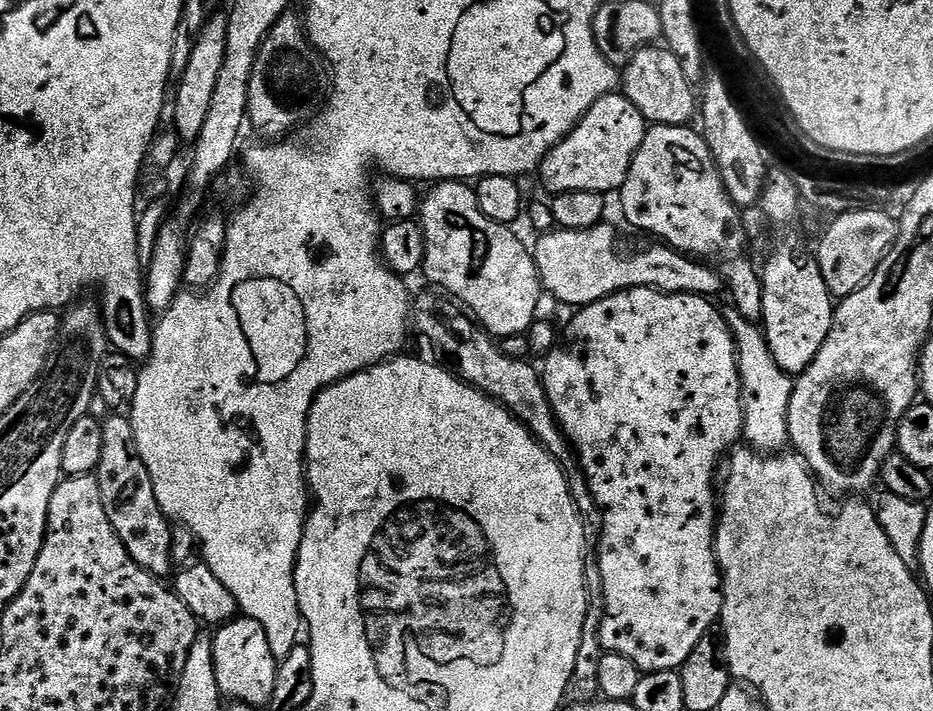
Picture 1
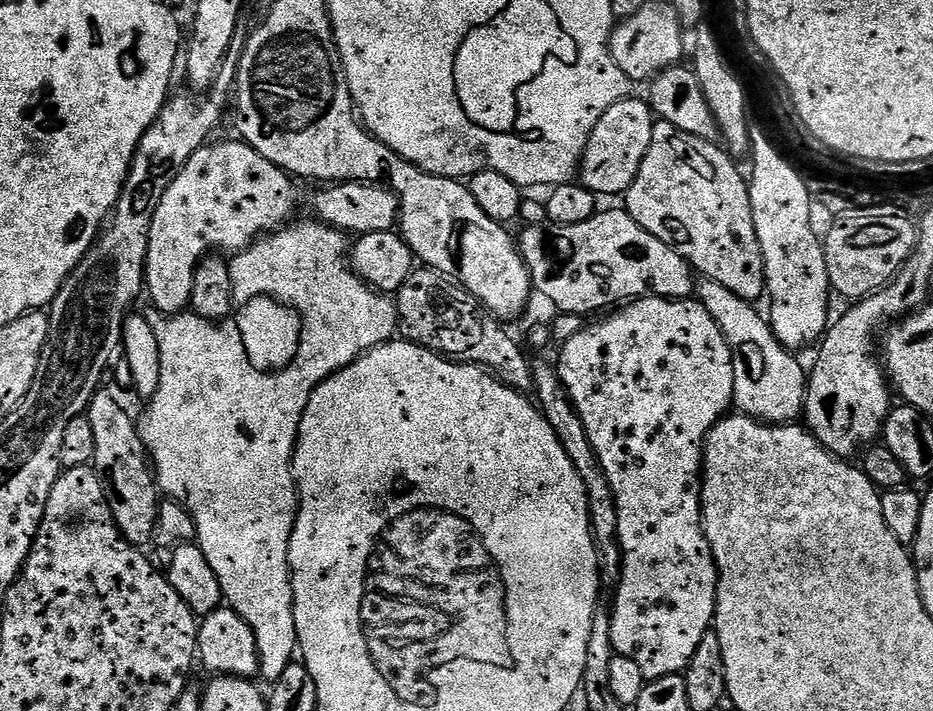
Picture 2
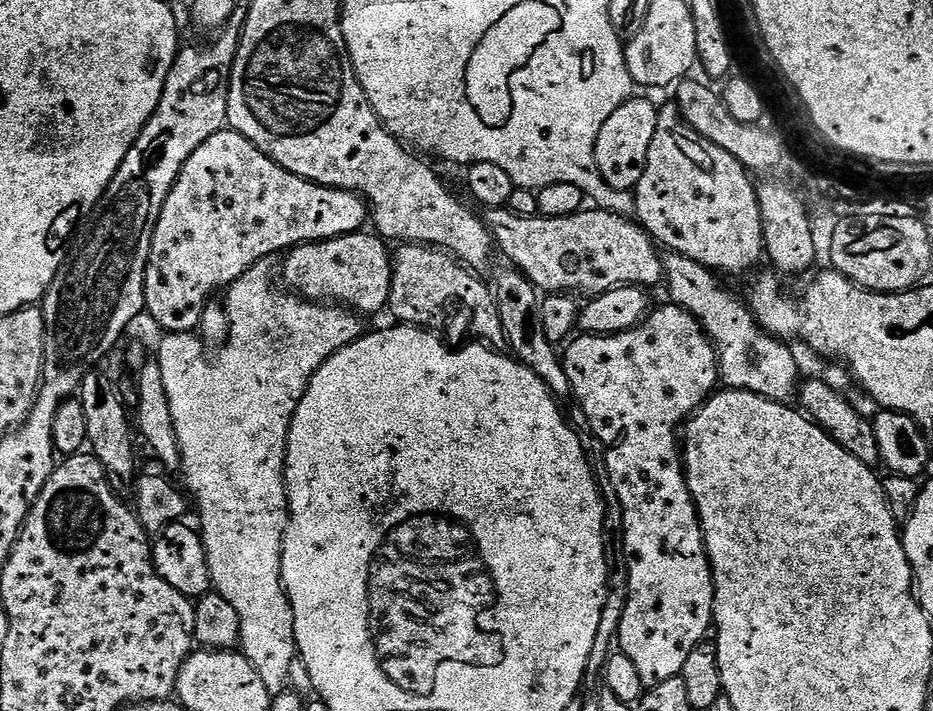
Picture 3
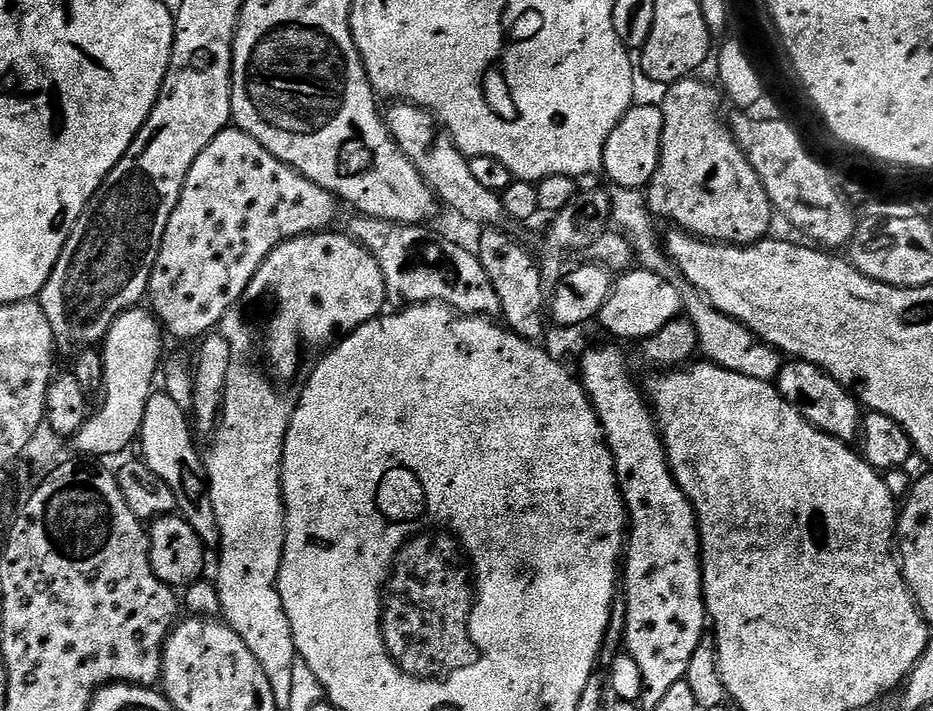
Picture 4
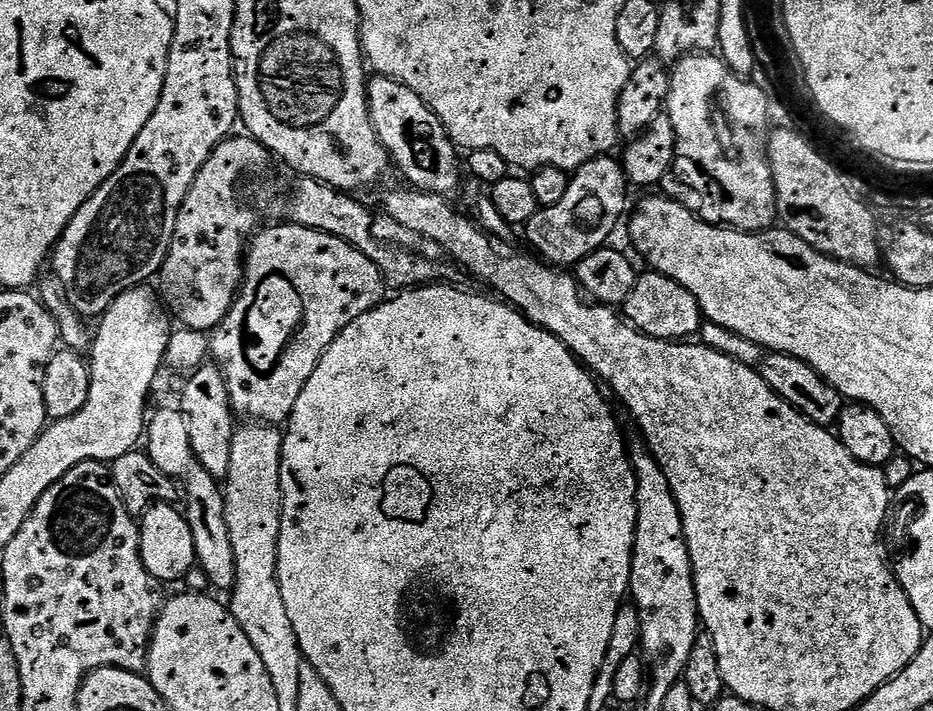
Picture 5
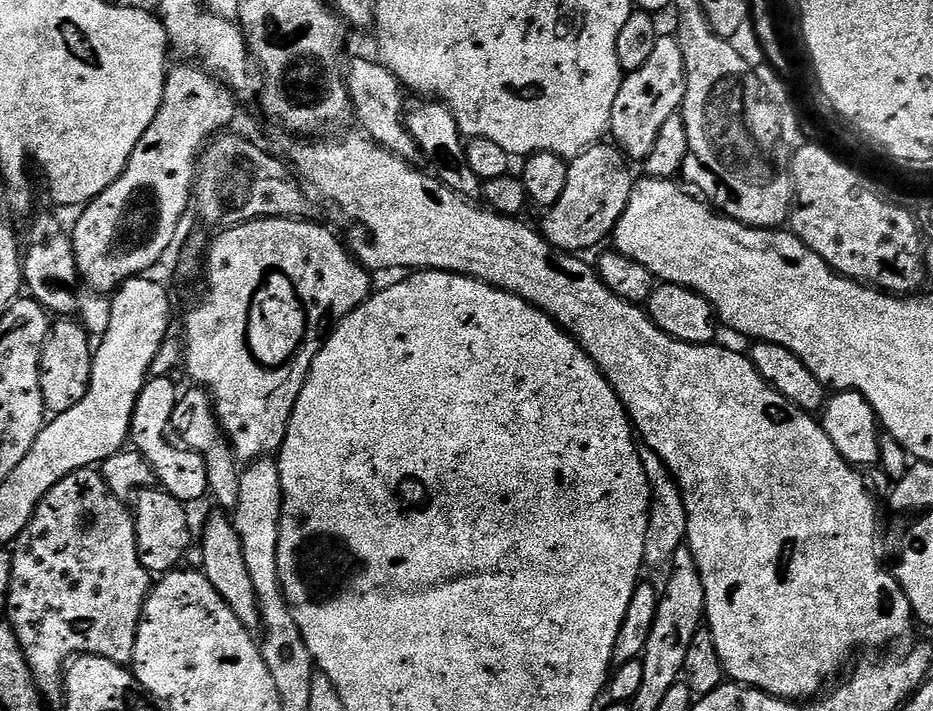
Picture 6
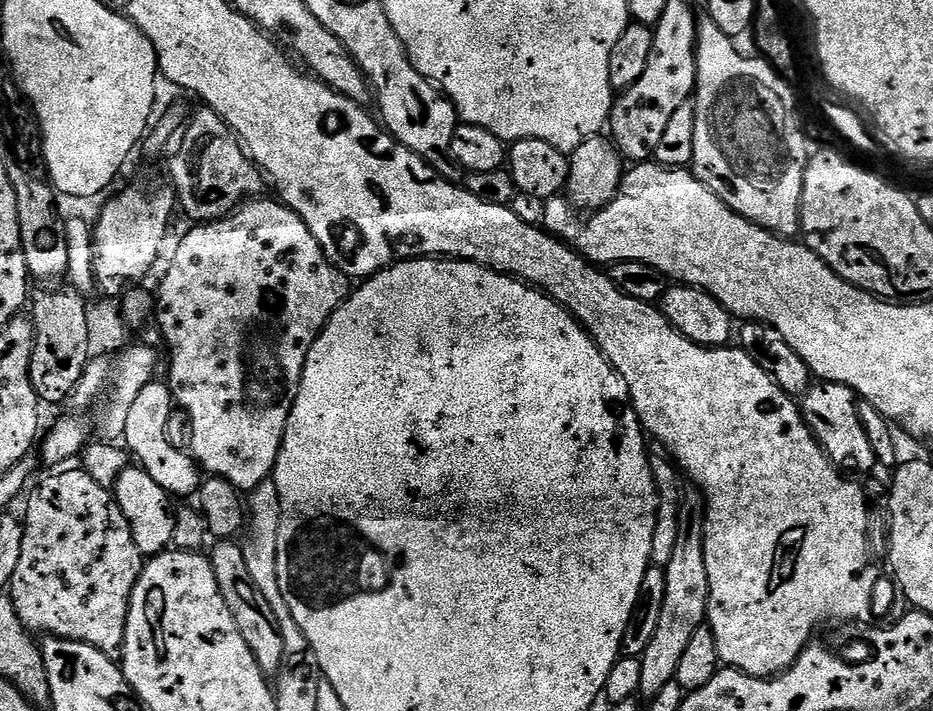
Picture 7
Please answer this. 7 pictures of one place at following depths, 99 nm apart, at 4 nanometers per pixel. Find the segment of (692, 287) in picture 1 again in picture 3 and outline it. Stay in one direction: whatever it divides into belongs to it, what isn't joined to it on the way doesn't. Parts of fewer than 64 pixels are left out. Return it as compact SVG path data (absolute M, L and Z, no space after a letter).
M507 207L491 208L485 211L483 221L492 235L493 243L520 270L536 289L546 294L586 294L591 298L618 286L630 286L652 290L664 279L664 261L656 253L657 245L651 236L629 217L618 216L597 208L588 208L573 216L562 219L548 217L526 217L516 215Z

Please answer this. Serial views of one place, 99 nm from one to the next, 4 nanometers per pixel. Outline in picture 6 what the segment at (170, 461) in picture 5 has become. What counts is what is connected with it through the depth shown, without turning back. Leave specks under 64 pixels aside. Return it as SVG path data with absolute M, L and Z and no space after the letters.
M216 510L216 513L204 524L204 533L199 533L198 544L202 548L202 571L205 578L218 590L222 602L234 610L234 618L242 622L242 626L249 630L261 627L260 603L254 590L254 582L250 579L250 570L246 570L246 554L242 554L242 542L236 533L235 523L224 516L225 513Z

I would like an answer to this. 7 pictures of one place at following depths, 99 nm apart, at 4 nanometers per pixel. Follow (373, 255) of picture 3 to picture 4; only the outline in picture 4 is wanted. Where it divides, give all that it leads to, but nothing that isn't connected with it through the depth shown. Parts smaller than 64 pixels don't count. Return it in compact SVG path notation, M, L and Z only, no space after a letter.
M325 230L285 240L262 262L246 293L247 303L257 304L264 308L266 315L272 316L268 337L264 340L264 356L272 367L271 379L281 382L295 378L296 367L300 364L300 340L312 348L327 349L341 334L355 332L366 322L377 319L385 311L387 298L386 282L378 262L351 236L339 236L336 230Z

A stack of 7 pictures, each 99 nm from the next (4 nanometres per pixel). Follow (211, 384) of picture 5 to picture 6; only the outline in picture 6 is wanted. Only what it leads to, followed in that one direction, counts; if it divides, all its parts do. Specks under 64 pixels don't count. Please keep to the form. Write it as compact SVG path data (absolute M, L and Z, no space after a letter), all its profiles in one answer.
M192 386L189 387L189 392L184 392L179 397L176 403L176 409L173 412L171 421L171 431L177 432L180 435L179 443L183 445L185 449L192 452L197 452L205 460L206 473L208 481L208 493L209 497L217 500L219 507L224 510L235 509L238 503L238 494L240 493L240 472L238 471L238 461L235 455L232 453L232 445L228 443L225 435L220 430L220 422L216 419L216 409L212 403L211 395L203 387Z

